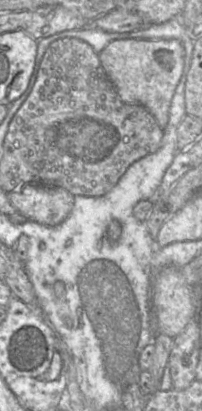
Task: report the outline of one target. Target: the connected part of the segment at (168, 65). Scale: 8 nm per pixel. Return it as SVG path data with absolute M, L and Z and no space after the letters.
M121 39L111 42L100 54L101 65L125 103L144 106L164 130L171 101L184 68L185 49L177 39Z

